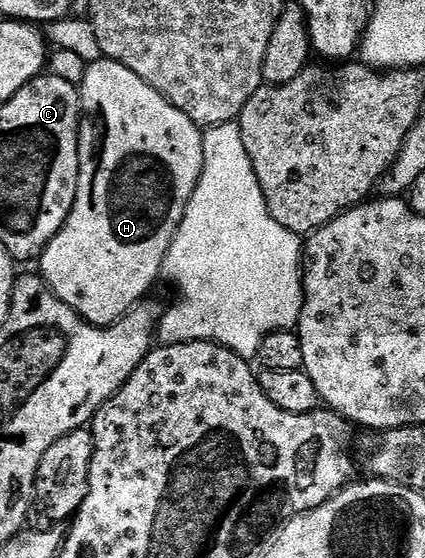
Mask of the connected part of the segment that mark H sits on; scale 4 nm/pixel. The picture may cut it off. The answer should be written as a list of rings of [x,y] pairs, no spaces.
[[[118,61],[88,62],[79,92],[82,110],[101,120],[105,132],[101,137],[101,154],[97,166],[90,173],[88,170],[87,180],[77,184],[71,215],[67,215],[55,239],[41,252],[39,273],[51,292],[88,325],[108,327],[131,312],[134,305],[144,302],[149,288],[162,276],[165,256],[203,171],[203,129],[159,95],[151,83],[143,83],[135,71]]]

